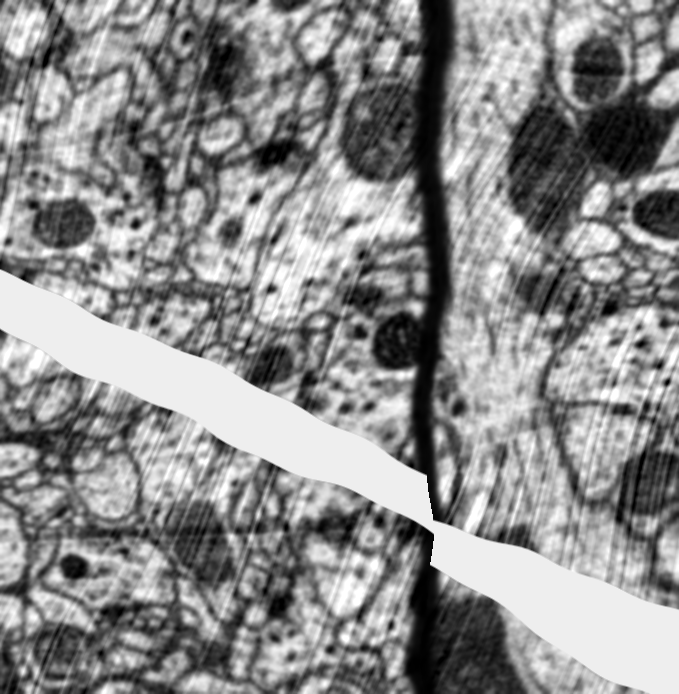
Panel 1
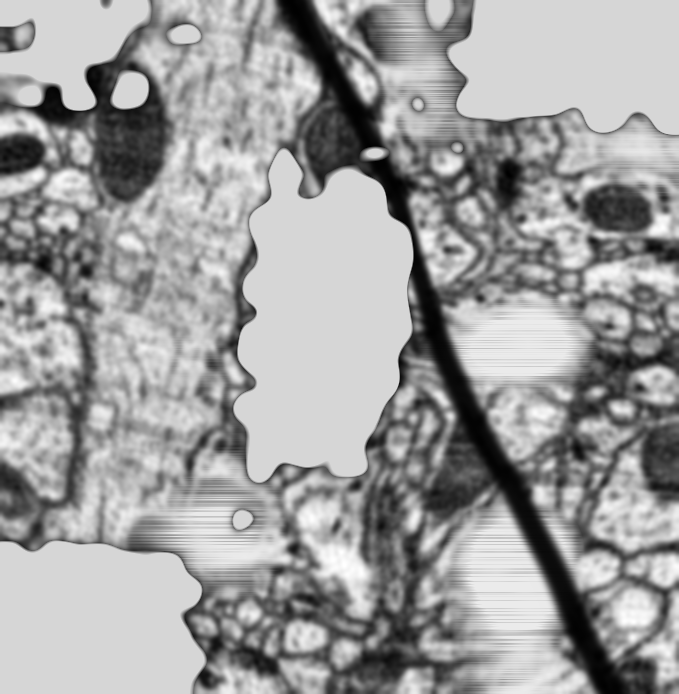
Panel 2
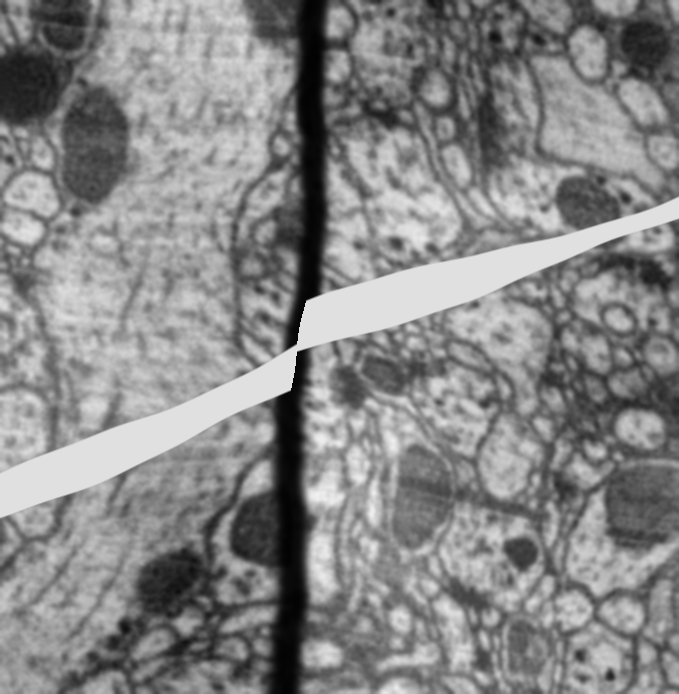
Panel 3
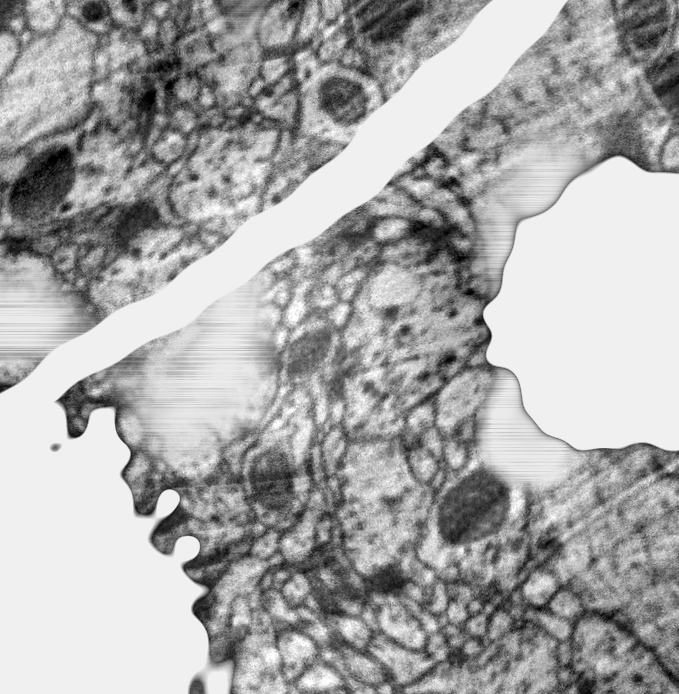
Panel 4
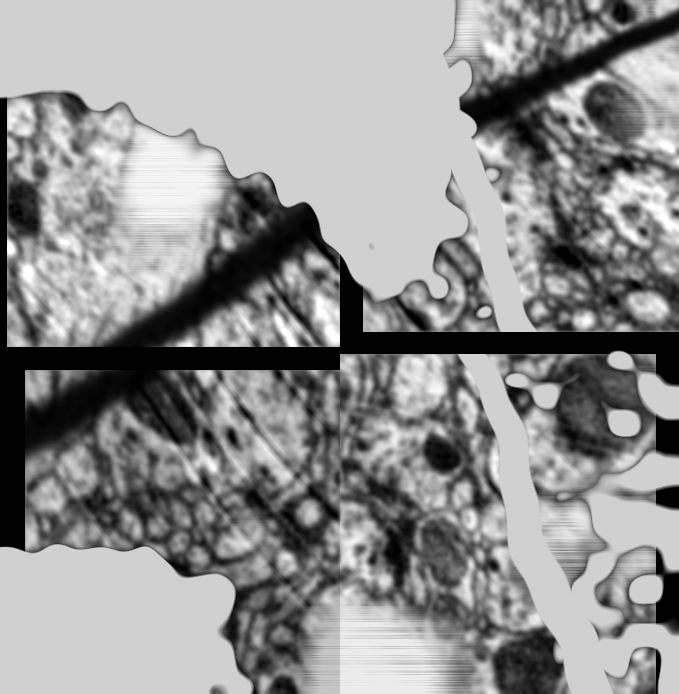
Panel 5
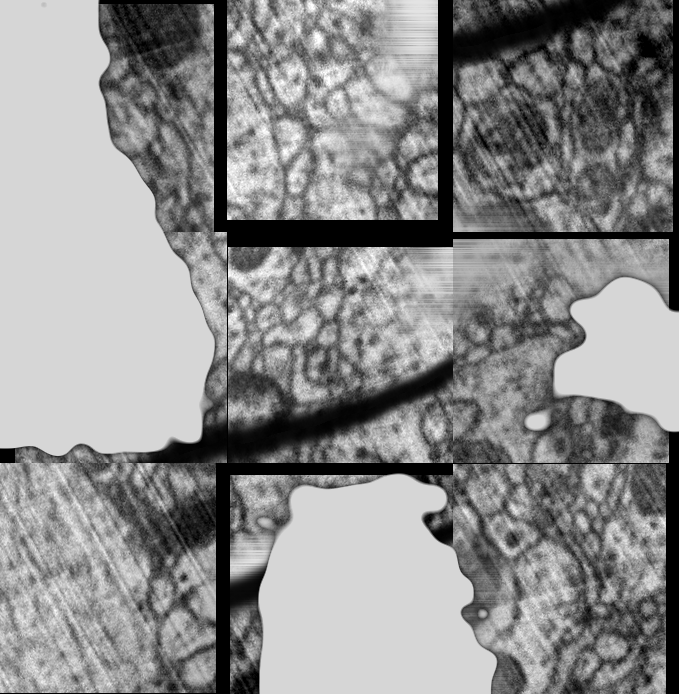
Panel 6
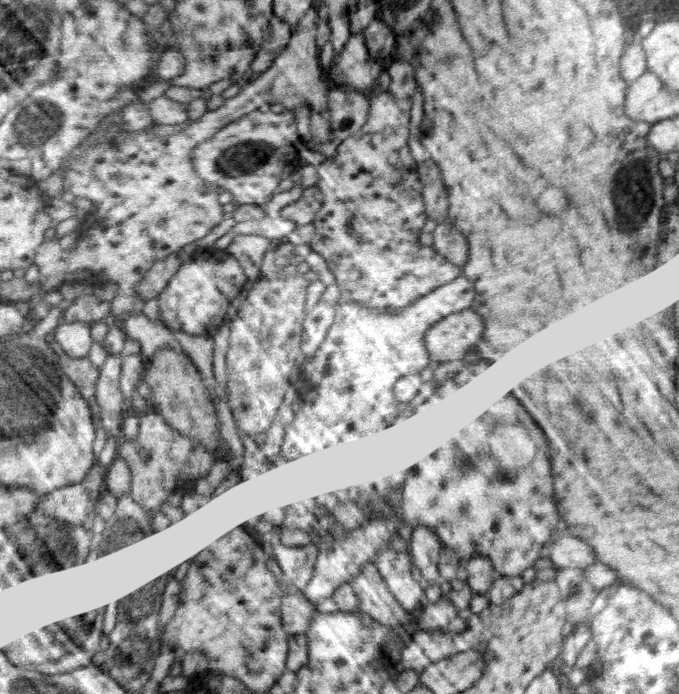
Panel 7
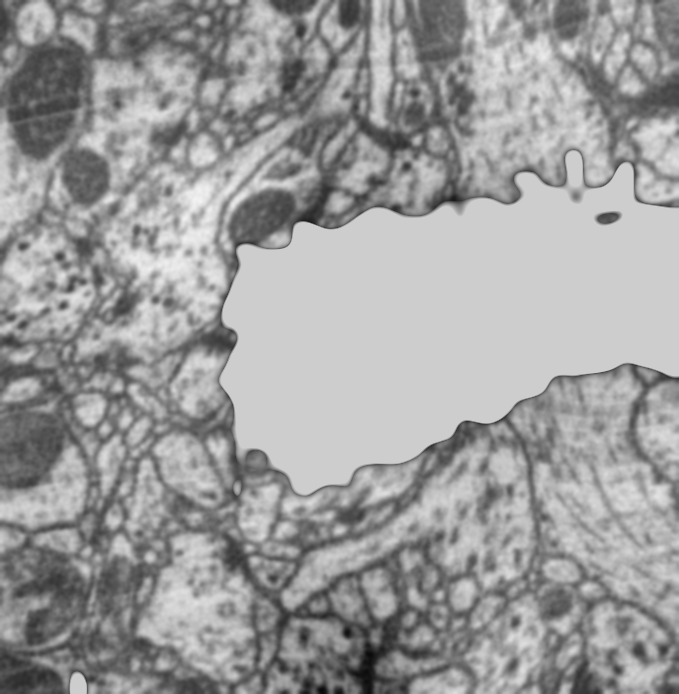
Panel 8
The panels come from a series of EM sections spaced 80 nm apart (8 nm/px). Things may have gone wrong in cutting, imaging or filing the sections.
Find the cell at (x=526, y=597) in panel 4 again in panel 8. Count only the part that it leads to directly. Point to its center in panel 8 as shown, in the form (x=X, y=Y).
(x=562, y=570)

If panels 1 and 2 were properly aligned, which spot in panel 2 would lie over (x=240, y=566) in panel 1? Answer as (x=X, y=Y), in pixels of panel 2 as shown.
(x=428, y=485)

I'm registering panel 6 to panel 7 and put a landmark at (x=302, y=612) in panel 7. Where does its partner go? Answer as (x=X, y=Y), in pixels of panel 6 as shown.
(x=294, y=130)

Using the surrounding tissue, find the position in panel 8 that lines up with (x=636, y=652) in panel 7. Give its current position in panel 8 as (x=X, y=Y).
(x=628, y=663)

